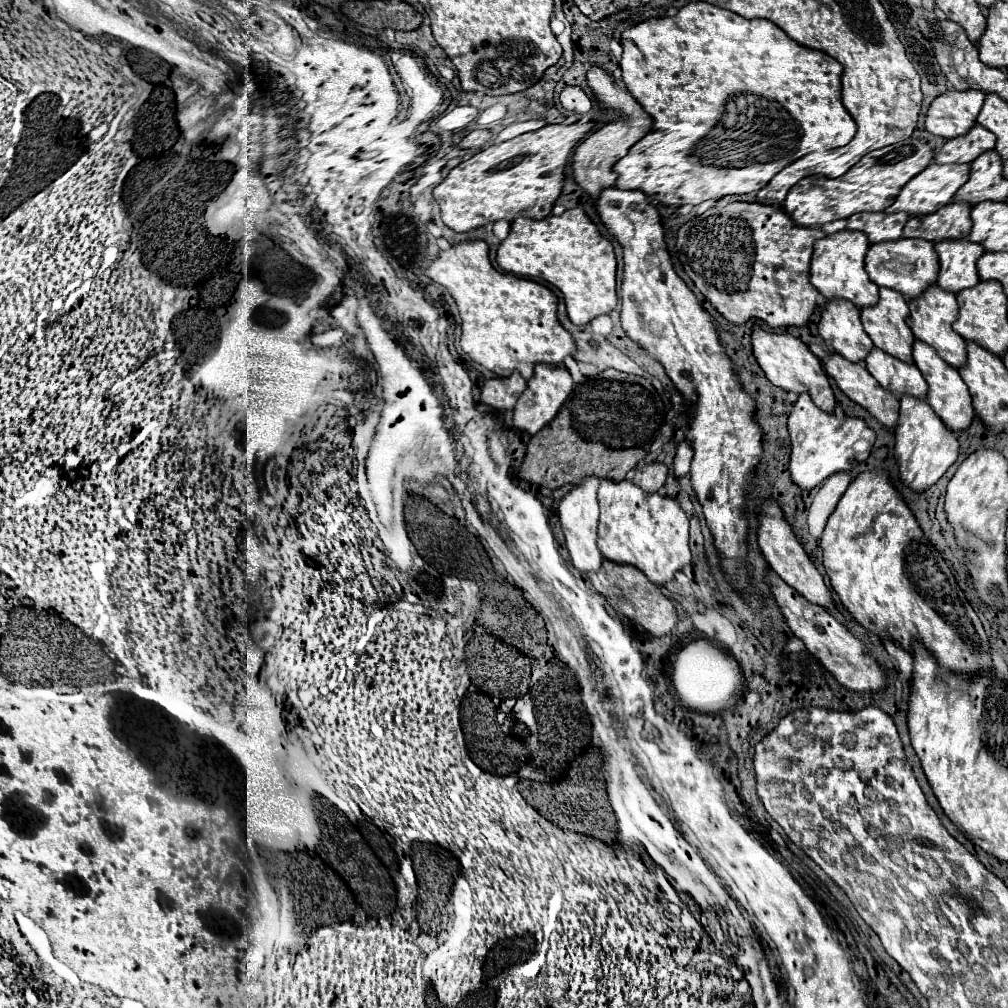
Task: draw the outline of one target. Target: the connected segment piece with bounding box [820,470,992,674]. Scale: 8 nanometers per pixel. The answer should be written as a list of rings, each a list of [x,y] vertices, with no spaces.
[[[868,470],[852,480],[826,522],[826,528],[820,536],[820,548],[824,554],[822,564],[834,592],[866,630],[876,632],[880,638],[898,640],[906,650],[910,650],[914,640],[920,640],[940,660],[940,666],[952,672],[974,674],[978,670],[992,668],[988,654],[990,644],[982,622],[978,620],[960,586],[956,586],[954,574],[940,552],[924,536],[916,516],[894,488],[886,470]]]

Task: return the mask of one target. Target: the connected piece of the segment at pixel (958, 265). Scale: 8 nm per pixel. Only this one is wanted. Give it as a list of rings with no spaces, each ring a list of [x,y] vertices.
[[[940,240],[934,244],[940,258],[938,284],[948,292],[960,292],[964,288],[976,286],[980,282],[976,260],[984,254],[980,244],[972,244],[970,240]]]

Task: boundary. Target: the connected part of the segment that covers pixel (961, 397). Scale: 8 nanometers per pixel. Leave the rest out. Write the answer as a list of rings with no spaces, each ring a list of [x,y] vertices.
[[[914,340],[914,364],[918,366],[918,370],[922,372],[924,380],[928,382],[928,394],[926,394],[926,400],[928,404],[934,408],[934,412],[942,418],[942,422],[952,428],[954,432],[958,430],[964,430],[970,426],[972,422],[972,416],[974,416],[974,408],[972,408],[972,398],[970,398],[970,392],[968,392],[968,386],[964,384],[964,380],[960,378],[958,370],[954,370],[948,362],[944,362],[936,350],[928,344],[924,344],[922,340]]]

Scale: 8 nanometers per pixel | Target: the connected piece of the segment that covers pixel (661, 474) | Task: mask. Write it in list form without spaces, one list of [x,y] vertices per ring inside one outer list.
[[[658,462],[646,464],[646,466],[642,466],[642,478],[638,484],[642,486],[644,492],[654,494],[664,486],[666,476],[668,476],[668,468],[664,464],[658,464]]]

